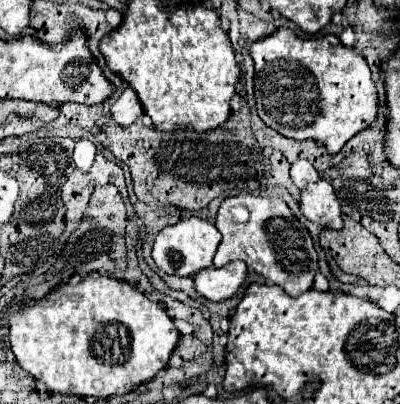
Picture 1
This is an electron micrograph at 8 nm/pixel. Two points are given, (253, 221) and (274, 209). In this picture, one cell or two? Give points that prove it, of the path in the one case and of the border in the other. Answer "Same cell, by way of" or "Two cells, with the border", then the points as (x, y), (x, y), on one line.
Same cell, by way of (264, 214)

